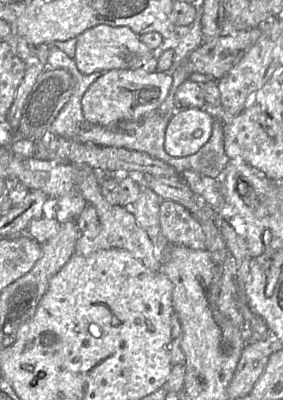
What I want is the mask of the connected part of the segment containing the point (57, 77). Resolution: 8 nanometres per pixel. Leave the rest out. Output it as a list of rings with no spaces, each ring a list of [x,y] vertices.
[[[45,69],[25,101],[17,137],[36,140],[44,136],[67,104],[74,88],[75,80],[68,71]]]

